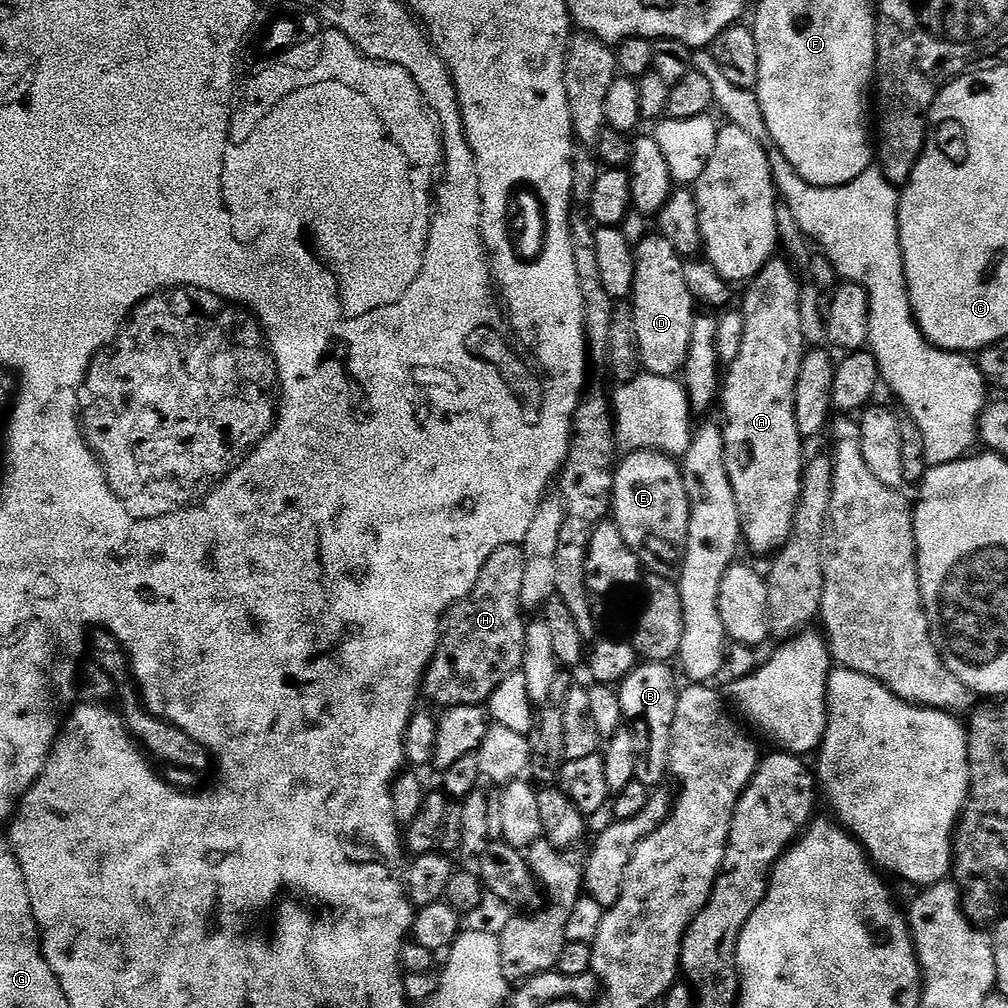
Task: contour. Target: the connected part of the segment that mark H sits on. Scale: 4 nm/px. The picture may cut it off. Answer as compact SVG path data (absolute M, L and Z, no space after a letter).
M507 544L498 550L494 550L494 554L490 554L490 558L486 562L486 566L482 566L482 574L478 574L478 583L474 586L474 590L465 600L460 601L455 608L448 609L443 621L442 631L440 633L440 643L436 646L436 653L432 655L432 661L428 663L428 670L424 673L422 681L422 692L425 697L429 696L436 704L441 704L441 709L447 710L458 706L459 704L478 704L483 705L492 695L494 690L498 690L498 686L502 686L502 682L506 678L510 678L510 674L520 671L520 663L524 657L524 629L526 627L525 609L522 607L520 599L522 598L522 581L526 578L526 558L524 557L523 547L519 544Z

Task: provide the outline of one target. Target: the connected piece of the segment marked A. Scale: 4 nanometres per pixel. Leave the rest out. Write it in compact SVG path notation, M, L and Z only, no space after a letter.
M773 258L768 265L758 273L747 285L748 293L744 296L744 333L742 334L742 350L738 350L738 358L734 358L732 364L727 365L726 375L722 380L722 404L724 400L724 420L722 419L722 431L724 434L724 453L726 454L726 470L730 474L730 486L734 486L734 498L738 502L740 522L742 525L742 540L756 552L769 552L775 554L792 536L792 527L796 517L796 505L800 502L800 491L804 485L804 469L806 467L806 455L804 456L804 444L794 410L794 390L798 382L798 370L804 361L806 345L802 334L802 310L800 309L800 293L802 285L796 277L797 269L787 259Z

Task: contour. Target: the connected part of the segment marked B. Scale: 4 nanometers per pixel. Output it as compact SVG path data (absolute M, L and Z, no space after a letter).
M651 662L637 663L636 669L618 685L622 714L633 729L648 728L648 741L643 741L642 751L636 757L636 780L649 786L656 786L670 772L672 762L672 727L678 706L676 676L668 664Z

